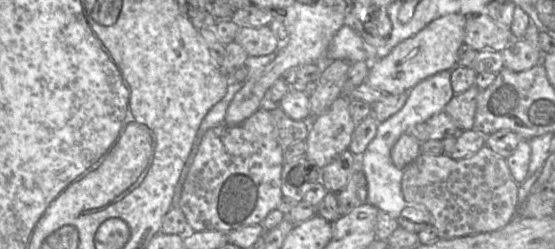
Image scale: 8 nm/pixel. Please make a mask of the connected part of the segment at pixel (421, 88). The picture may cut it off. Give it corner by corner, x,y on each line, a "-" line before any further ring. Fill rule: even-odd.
444,70
422,80
410,89
404,106
394,115
379,123
375,137
358,158
359,165
367,180
366,201
395,219
399,217
401,211
408,204
401,190
403,170
398,169
393,164
391,149
399,137
407,133
410,127
421,122
427,122
432,116
444,111
445,106
455,94
450,77
450,71

